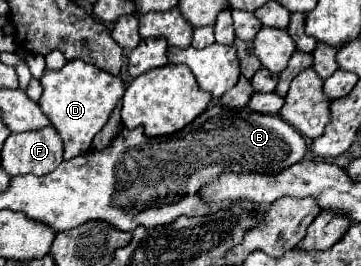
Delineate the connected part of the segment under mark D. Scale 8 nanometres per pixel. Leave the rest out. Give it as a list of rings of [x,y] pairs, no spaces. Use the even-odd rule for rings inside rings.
[[[82,59],[68,61],[58,71],[44,71],[40,83],[44,93],[38,105],[62,137],[66,161],[70,161],[76,155],[88,153],[94,135],[108,123],[114,107],[126,91],[126,83],[118,75],[110,75]]]

